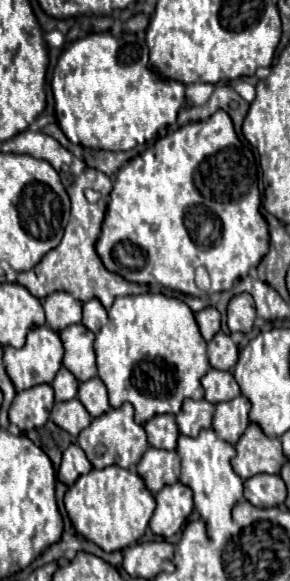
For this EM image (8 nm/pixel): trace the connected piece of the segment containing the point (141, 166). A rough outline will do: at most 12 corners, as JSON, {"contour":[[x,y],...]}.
{"contour":[[218,110],[120,168],[96,252],[230,290],[268,252],[256,160]]}

